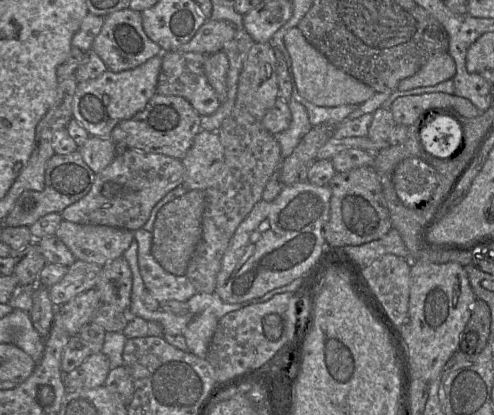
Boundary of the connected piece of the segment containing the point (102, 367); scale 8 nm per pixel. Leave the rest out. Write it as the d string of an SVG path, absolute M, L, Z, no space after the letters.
M101 351L92 353L77 368L64 374L67 391L91 389L105 384L111 370L108 357Z

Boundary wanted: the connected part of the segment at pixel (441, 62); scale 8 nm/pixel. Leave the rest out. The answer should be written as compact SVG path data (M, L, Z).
M442 52L431 57L414 75L403 79L397 86L398 91L418 87L434 86L452 79L456 65L449 53Z

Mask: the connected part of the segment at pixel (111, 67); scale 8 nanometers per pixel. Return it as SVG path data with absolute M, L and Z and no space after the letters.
M130 8L105 17L101 31L93 41L92 49L105 63L107 70L114 73L134 69L163 53L161 47L150 40L144 32L141 13Z

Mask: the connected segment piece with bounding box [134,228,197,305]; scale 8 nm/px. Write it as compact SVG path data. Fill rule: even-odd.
M140 228L134 231L134 238L138 242L138 265L145 288L153 295L160 305L169 300L187 302L197 293L195 287L186 275L177 276L165 271L154 258L151 252L153 241L152 232L147 231L144 228Z

